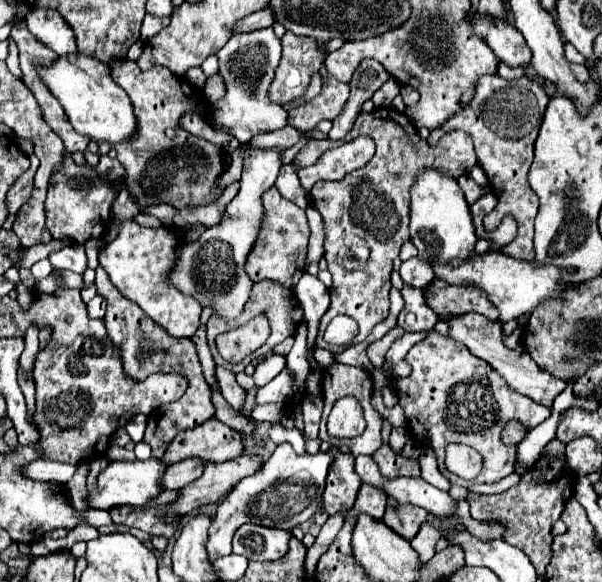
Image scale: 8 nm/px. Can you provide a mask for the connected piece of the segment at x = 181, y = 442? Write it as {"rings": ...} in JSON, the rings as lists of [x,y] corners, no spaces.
{"rings":[[[216,418],[204,424],[180,432],[166,448],[160,462],[166,466],[182,462],[186,458],[200,458],[202,462],[226,462],[238,458],[244,452],[242,436]]]}

